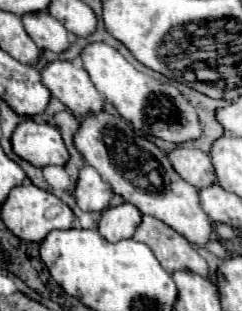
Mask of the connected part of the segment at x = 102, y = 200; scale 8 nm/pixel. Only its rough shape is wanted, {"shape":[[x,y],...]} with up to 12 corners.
{"shape":[[85,163],[75,185],[79,209],[103,211],[111,187]]}

